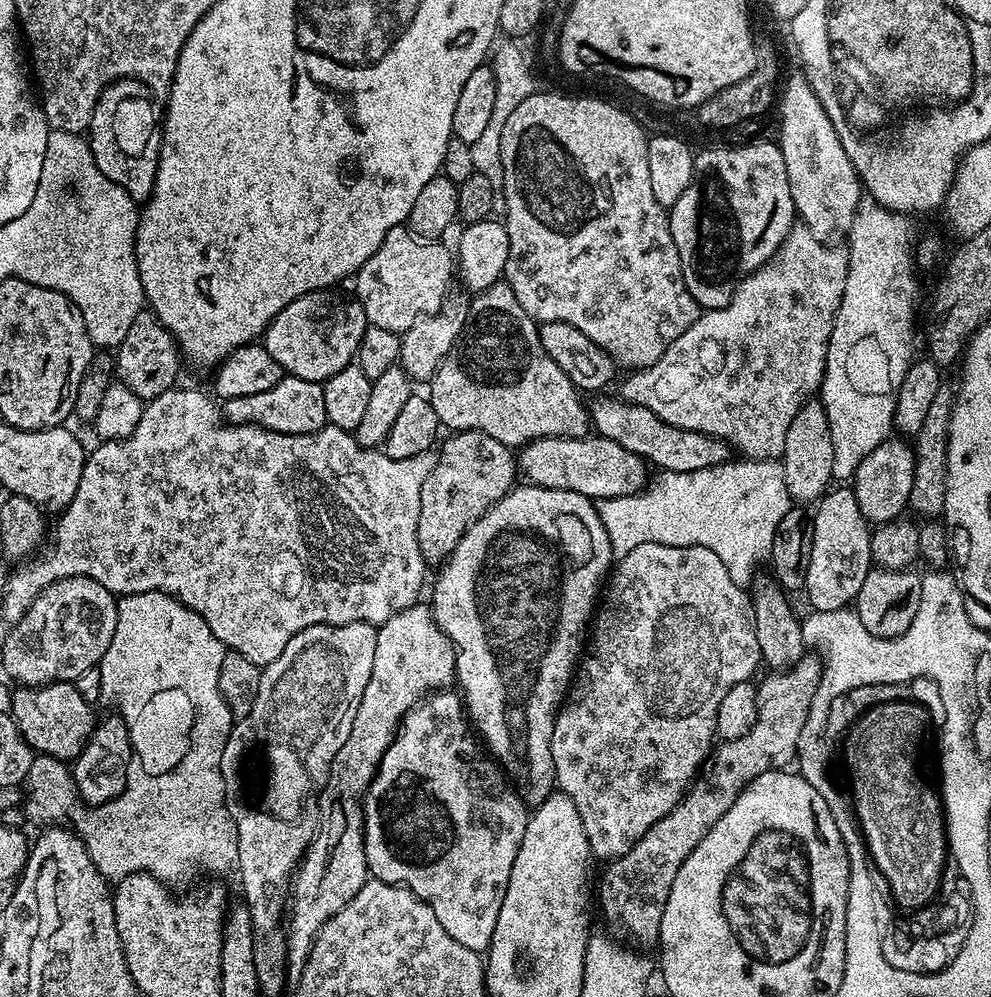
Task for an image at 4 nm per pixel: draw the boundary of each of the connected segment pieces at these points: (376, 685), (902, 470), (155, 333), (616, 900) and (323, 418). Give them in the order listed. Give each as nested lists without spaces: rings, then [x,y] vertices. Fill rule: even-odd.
[[[414,603],[376,628],[374,670],[370,674],[370,682],[366,684],[366,694],[362,694],[358,714],[354,717],[354,730],[350,730],[350,738],[346,738],[342,750],[334,754],[334,762],[330,762],[326,786],[320,791],[320,825],[292,878],[290,903],[286,908],[289,981],[299,981],[316,936],[325,922],[334,918],[334,914],[338,914],[338,910],[342,910],[342,906],[346,906],[346,902],[350,902],[350,898],[354,898],[354,894],[358,894],[358,890],[362,890],[370,878],[364,845],[364,796],[380,769],[386,750],[392,747],[392,739],[404,723],[405,716],[421,700],[429,694],[451,689],[455,680],[456,649],[446,633],[436,625],[432,609],[427,603]]]
[[[889,438],[883,440],[870,454],[866,454],[852,475],[850,487],[858,502],[858,510],[868,519],[869,525],[879,526],[899,520],[912,503],[916,454],[911,443]]]
[[[142,310],[138,318],[126,330],[126,338],[118,349],[118,380],[134,393],[138,399],[145,402],[158,398],[158,394],[166,394],[177,387],[180,376],[182,357],[176,340],[162,326],[162,322],[151,310]]]
[[[805,654],[804,657],[802,657],[792,668],[769,671],[767,673],[769,676],[766,677],[764,681],[759,681],[759,683],[756,684],[756,721],[754,722],[752,729],[750,729],[746,734],[742,734],[742,738],[734,738],[733,740],[723,741],[723,743],[719,745],[719,748],[721,747],[720,756],[713,755],[711,757],[710,765],[712,764],[712,773],[710,773],[708,776],[708,792],[695,792],[695,790],[685,792],[684,799],[681,800],[679,806],[673,812],[671,812],[669,816],[658,821],[657,824],[654,825],[654,827],[650,829],[650,831],[648,831],[646,835],[643,836],[643,838],[628,851],[627,854],[624,856],[619,856],[618,859],[611,861],[611,863],[605,867],[608,869],[606,869],[604,872],[604,881],[602,881],[601,884],[599,881],[598,884],[599,911],[601,908],[601,910],[604,911],[605,918],[608,919],[618,931],[625,932],[625,934],[633,940],[631,943],[635,945],[637,949],[655,949],[657,945],[659,945],[660,927],[662,926],[662,910],[666,906],[666,898],[670,898],[670,886],[674,886],[674,878],[678,874],[678,870],[682,866],[682,862],[689,854],[691,854],[691,852],[694,850],[694,846],[698,846],[698,842],[702,842],[702,838],[708,832],[708,829],[711,828],[713,824],[718,822],[718,818],[722,818],[722,814],[726,814],[726,810],[730,810],[732,803],[739,798],[746,785],[750,784],[754,778],[758,778],[762,774],[766,774],[767,772],[773,770],[787,769],[789,765],[791,765],[788,763],[790,763],[791,760],[793,763],[793,761],[797,759],[796,751],[798,750],[798,738],[802,738],[802,726],[806,726],[806,718],[810,714],[810,702],[814,702],[814,694],[818,690],[823,673],[824,662],[820,659],[819,655],[816,654]]]
[[[285,375],[278,386],[274,386],[274,390],[266,390],[266,394],[250,394],[246,398],[223,401],[222,416],[230,424],[259,424],[261,428],[282,434],[310,434],[328,424],[324,386],[323,383],[315,384]]]

